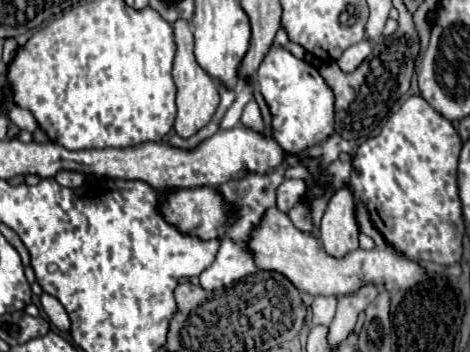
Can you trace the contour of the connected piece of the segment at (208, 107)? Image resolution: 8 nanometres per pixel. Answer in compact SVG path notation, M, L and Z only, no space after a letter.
M175 20L173 22L173 36L175 36L175 44L177 44L177 54L173 60L173 80L177 86L175 132L179 136L191 136L211 120L211 116L219 104L219 94L217 94L215 80L197 64L197 60L193 56L193 32L189 28L189 22Z

